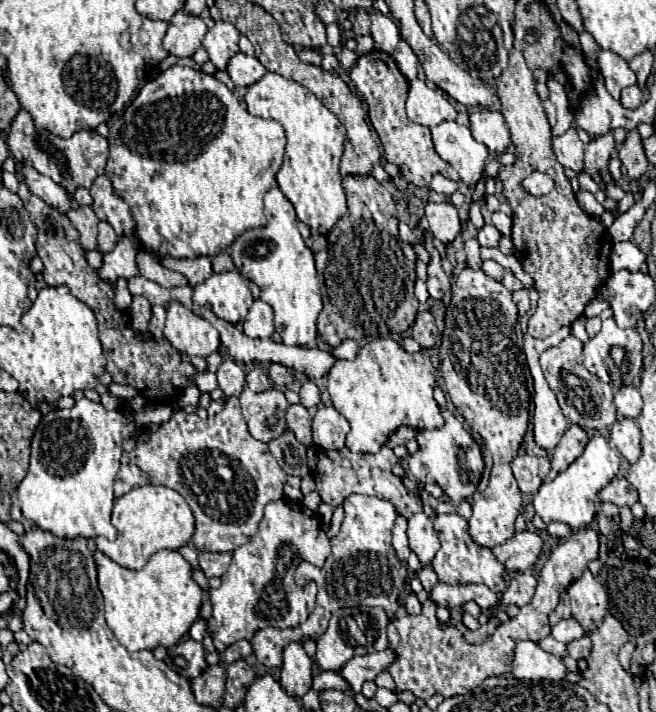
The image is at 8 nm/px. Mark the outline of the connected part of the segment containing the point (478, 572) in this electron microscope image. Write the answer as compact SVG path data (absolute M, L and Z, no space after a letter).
M439 514L435 518L435 530L439 534L441 540L441 548L437 552L437 556L433 558L431 566L435 570L435 574L439 576L441 582L447 584L485 584L489 586L493 592L503 592L505 590L505 568L503 564L499 564L495 560L495 556L491 554L489 548L483 548L479 544L475 544L473 540L469 540L469 532L467 532L467 520L461 518L459 514Z

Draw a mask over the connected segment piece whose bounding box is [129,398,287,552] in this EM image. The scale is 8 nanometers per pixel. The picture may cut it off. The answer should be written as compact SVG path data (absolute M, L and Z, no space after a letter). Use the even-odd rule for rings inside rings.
M229 398L225 402L225 408L219 414L207 419L201 419L197 414L187 414L181 408L173 410L171 420L159 424L151 432L149 442L137 444L129 452L129 456L131 456L131 462L135 462L147 474L151 484L161 484L161 486L177 490L185 498L185 502L191 506L193 516L195 516L193 546L199 552L233 552L243 542L247 542L255 534L257 524L263 518L265 504L283 498L283 486L287 480L285 478L287 474L275 462L267 444L255 440L249 434L247 422L239 410L237 398ZM221 464L227 464L233 470L231 484L225 484L217 476L217 466Z

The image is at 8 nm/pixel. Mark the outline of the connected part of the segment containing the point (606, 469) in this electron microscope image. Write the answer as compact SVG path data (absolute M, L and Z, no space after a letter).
M593 436L589 444L585 446L585 452L565 470L561 472L553 482L543 484L539 492L533 498L535 512L543 518L543 522L565 522L571 528L585 528L593 522L595 518L595 494L607 486L619 472L621 464L621 454L615 446L609 444L607 438L603 436Z

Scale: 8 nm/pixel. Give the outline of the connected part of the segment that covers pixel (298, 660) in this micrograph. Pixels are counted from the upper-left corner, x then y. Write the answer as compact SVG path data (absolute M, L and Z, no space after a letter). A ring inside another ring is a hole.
M291 642L283 650L283 664L281 664L281 686L285 692L291 696L303 696L311 690L311 670L313 670L313 660L311 656L303 650L301 642Z

